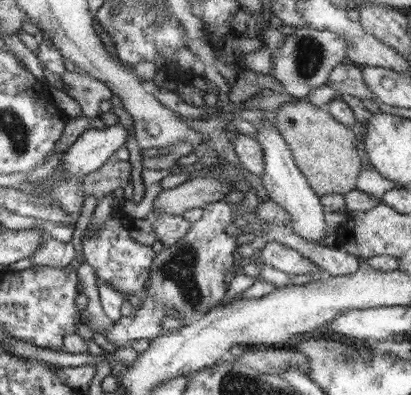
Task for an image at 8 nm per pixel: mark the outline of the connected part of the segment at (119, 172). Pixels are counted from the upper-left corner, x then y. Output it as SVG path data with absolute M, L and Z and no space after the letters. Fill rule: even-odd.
M117 158L109 160L101 168L91 172L83 179L86 196L95 196L99 201L115 190L126 187L131 179L131 163Z

